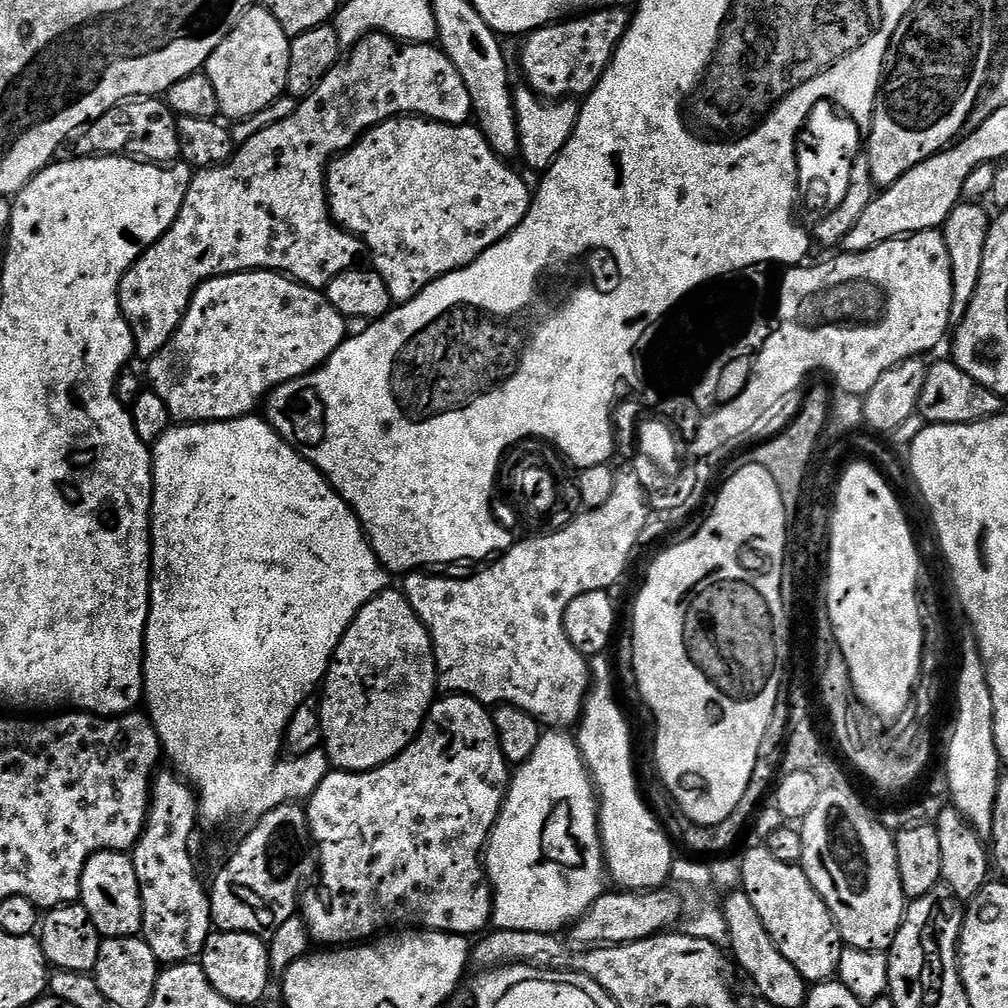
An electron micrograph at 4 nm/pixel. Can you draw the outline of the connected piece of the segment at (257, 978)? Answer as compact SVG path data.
M214 930L206 938L206 946L199 954L198 963L204 968L210 986L238 1006L256 1004L268 992L268 980L273 979L267 943L261 937L245 932Z

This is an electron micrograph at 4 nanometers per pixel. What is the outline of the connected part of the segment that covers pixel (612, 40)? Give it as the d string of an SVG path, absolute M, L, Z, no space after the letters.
M627 7L602 8L527 33L524 49L520 52L520 68L528 79L525 80L527 87L537 96L553 102L587 96L596 89L607 70L616 47L626 34L629 19Z

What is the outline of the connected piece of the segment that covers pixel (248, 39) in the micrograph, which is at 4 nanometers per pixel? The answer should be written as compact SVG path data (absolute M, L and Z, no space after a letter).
M263 6L250 9L226 34L222 46L210 54L206 71L218 94L220 116L228 122L239 122L266 110L288 90L290 74L290 46L292 41L278 26L278 18Z

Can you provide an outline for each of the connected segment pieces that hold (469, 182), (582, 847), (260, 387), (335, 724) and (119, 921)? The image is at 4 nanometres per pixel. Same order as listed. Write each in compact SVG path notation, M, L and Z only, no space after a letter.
M395 116L371 128L360 137L360 141L349 148L347 152L336 157L328 165L326 183L328 185L328 208L332 212L332 218L340 227L345 228L352 235L360 237L364 247L370 253L371 267L386 282L386 290L390 290L393 305L410 302L430 282L434 282L439 276L450 274L459 268L465 268L470 262L474 262L490 246L497 244L502 238L506 238L526 218L528 207L532 204L533 193L528 192L528 184L511 168L509 161L498 155L486 142L479 127L465 126L463 124L438 124L434 120L425 120L418 116Z
M548 730L543 733L535 748L534 754L525 764L515 769L508 786L508 795L504 798L504 805L500 807L500 817L492 827L492 833L488 835L488 846L486 849L486 871L488 882L492 885L492 919L491 923L499 930L530 930L531 932L555 932L560 928L567 929L569 926L582 919L592 908L592 903L604 895L606 891L606 865L604 863L604 849L600 847L600 817L598 815L598 797L592 782L591 775L580 748L575 739L564 730Z
M231 272L228 276L216 276L212 280L207 280L200 285L192 296L190 306L186 310L184 320L180 324L180 329L170 338L170 342L151 360L147 361L148 380L151 391L166 402L170 410L173 421L176 422L211 422L214 420L237 420L240 416L251 416L261 407L262 401L269 392L274 391L280 384L285 384L291 380L297 380L300 376L305 376L327 364L328 360L338 350L338 346L346 339L346 320L330 306L327 295L323 291L308 288L305 284L299 284L290 276L285 276L278 272Z
M385 590L377 594L354 618L354 622L346 630L342 642L338 646L336 655L332 657L332 665L328 667L328 674L324 677L320 701L321 734L323 736L322 748L328 753L328 759L337 769L346 772L369 772L371 768L377 768L394 759L404 747L420 733L424 719L428 716L434 701L438 696L438 673L436 670L436 655L432 652L432 639L428 637L428 631L424 623L418 618L418 614L410 606L408 597L403 591Z
M123 852L94 853L82 870L79 903L84 905L86 914L90 914L90 922L94 922L101 937L140 936L144 926L142 894L131 855Z

